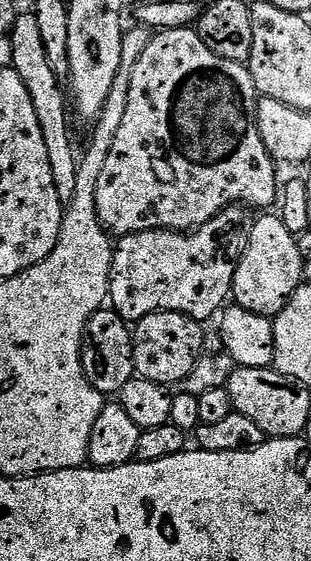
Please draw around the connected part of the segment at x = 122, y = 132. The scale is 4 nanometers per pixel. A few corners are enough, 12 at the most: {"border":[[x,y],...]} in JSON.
{"border":[[162,29],[96,184],[113,238],[278,201],[247,64]]}

